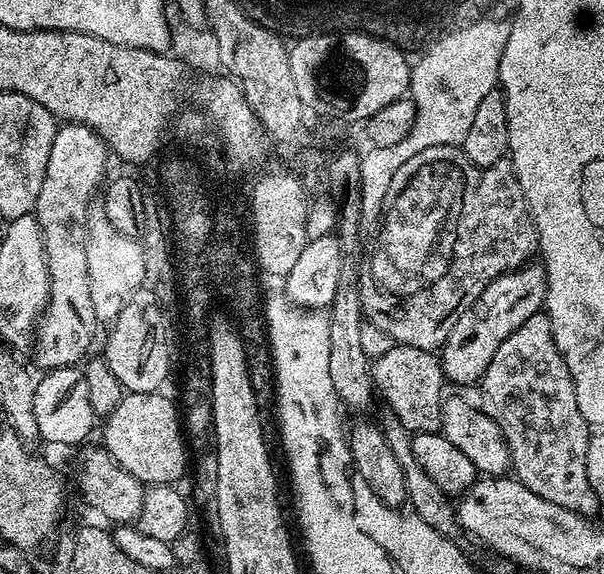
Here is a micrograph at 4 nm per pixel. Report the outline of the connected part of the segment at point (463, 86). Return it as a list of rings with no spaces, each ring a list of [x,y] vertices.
[[[480,23],[480,25],[468,27],[468,29],[460,31],[460,33],[454,33],[452,37],[444,39],[432,51],[432,55],[428,55],[426,59],[415,60],[415,63],[411,66],[412,75],[408,90],[416,107],[413,127],[400,143],[382,148],[373,146],[369,148],[370,151],[366,155],[364,153],[361,156],[358,184],[358,196],[361,201],[361,223],[359,227],[361,238],[373,238],[378,233],[374,228],[374,223],[377,221],[376,217],[384,215],[384,208],[391,194],[392,177],[395,176],[396,170],[400,169],[401,165],[404,165],[405,160],[414,157],[421,150],[428,149],[432,145],[452,144],[461,146],[464,137],[472,129],[473,116],[476,114],[477,106],[497,86],[500,58],[503,56],[510,32],[511,29],[506,29],[504,23]]]

